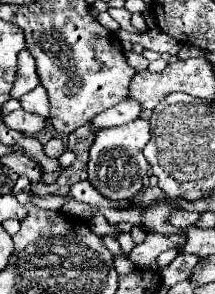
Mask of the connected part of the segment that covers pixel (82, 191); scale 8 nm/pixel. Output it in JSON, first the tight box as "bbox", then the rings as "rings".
{"bbox":[68,181,132,209],"rings":[[[78,181],[76,185],[72,185],[68,195],[74,197],[76,201],[82,201],[82,203],[88,203],[94,207],[116,207],[116,209],[132,207],[130,201],[110,201],[110,199],[102,197],[96,189],[92,189],[92,185],[88,181]]]}

